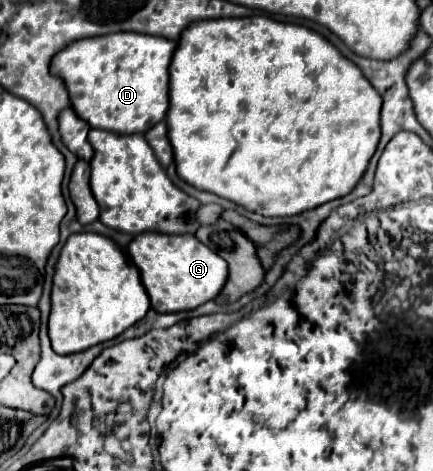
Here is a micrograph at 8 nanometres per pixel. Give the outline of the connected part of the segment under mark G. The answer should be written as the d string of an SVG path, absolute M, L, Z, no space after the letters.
M145 232L129 242L127 252L139 268L143 286L151 298L151 308L157 312L193 310L213 300L227 280L225 260L215 256L215 252L195 236L163 236L161 232Z

